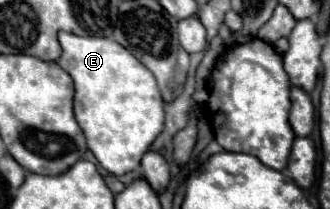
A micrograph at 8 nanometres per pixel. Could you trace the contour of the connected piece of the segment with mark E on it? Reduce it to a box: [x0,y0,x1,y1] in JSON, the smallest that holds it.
[57,31,163,175]

